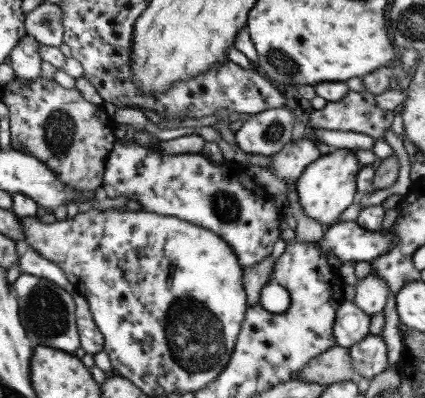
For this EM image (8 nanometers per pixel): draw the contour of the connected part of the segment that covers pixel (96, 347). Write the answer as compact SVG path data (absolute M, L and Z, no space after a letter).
M74 291L73 299L75 302L75 320L81 347L85 353L91 353L94 356L103 350L104 338L102 332L93 320L93 315L89 310L88 300L76 291Z

